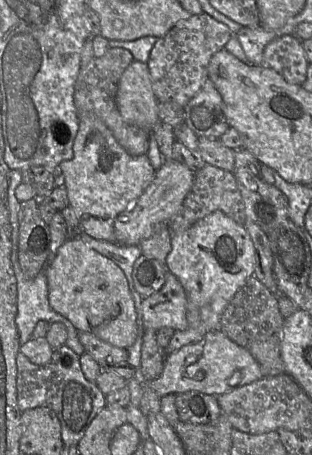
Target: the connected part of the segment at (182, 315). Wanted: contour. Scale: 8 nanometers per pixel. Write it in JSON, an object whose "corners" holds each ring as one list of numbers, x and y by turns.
{"corners":[[168,271,164,286,155,294,142,300,141,311,144,330,157,331,172,328,183,331,189,327,187,297,175,275]]}

